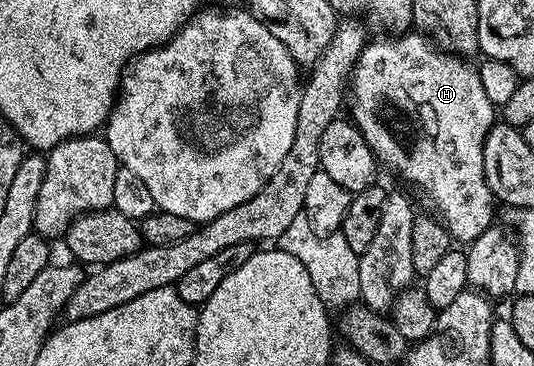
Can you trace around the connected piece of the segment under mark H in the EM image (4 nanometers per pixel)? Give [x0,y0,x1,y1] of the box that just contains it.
[348,33,496,245]

